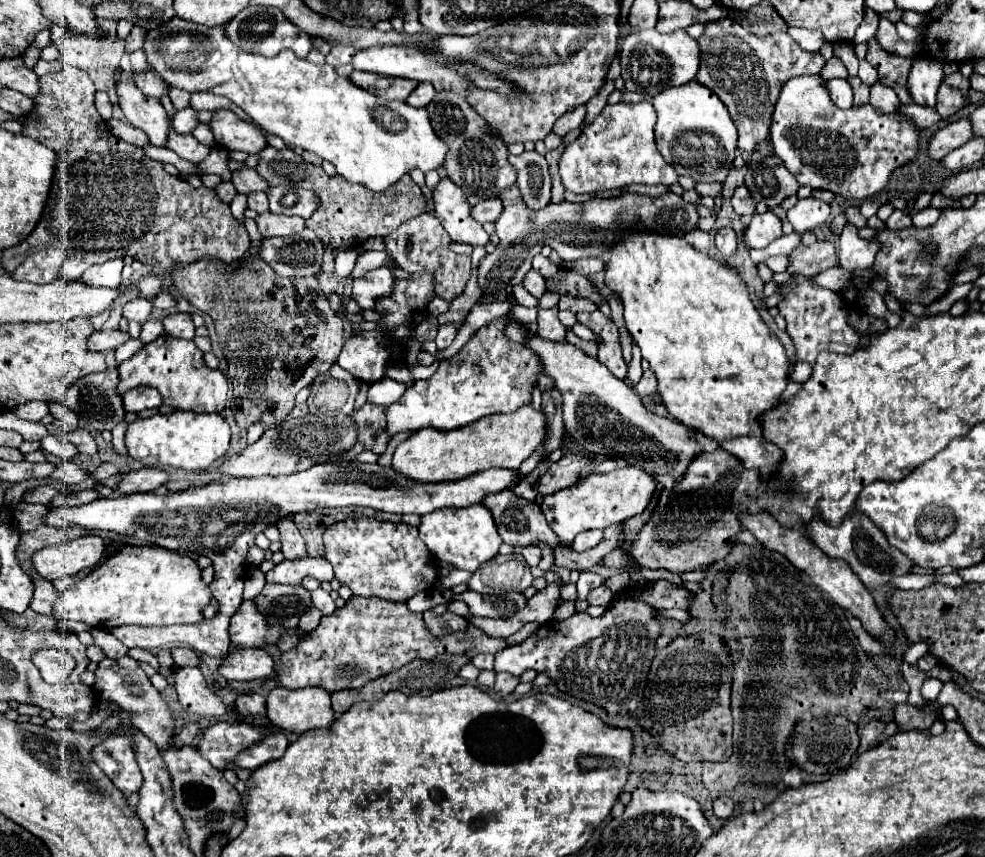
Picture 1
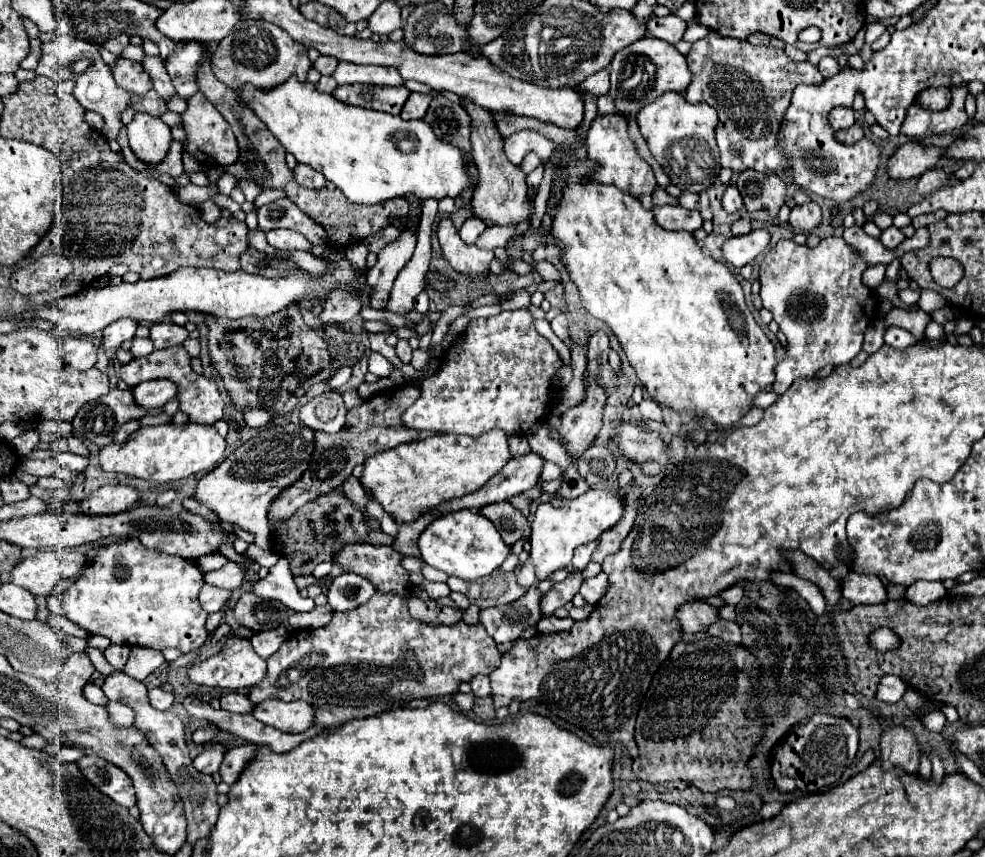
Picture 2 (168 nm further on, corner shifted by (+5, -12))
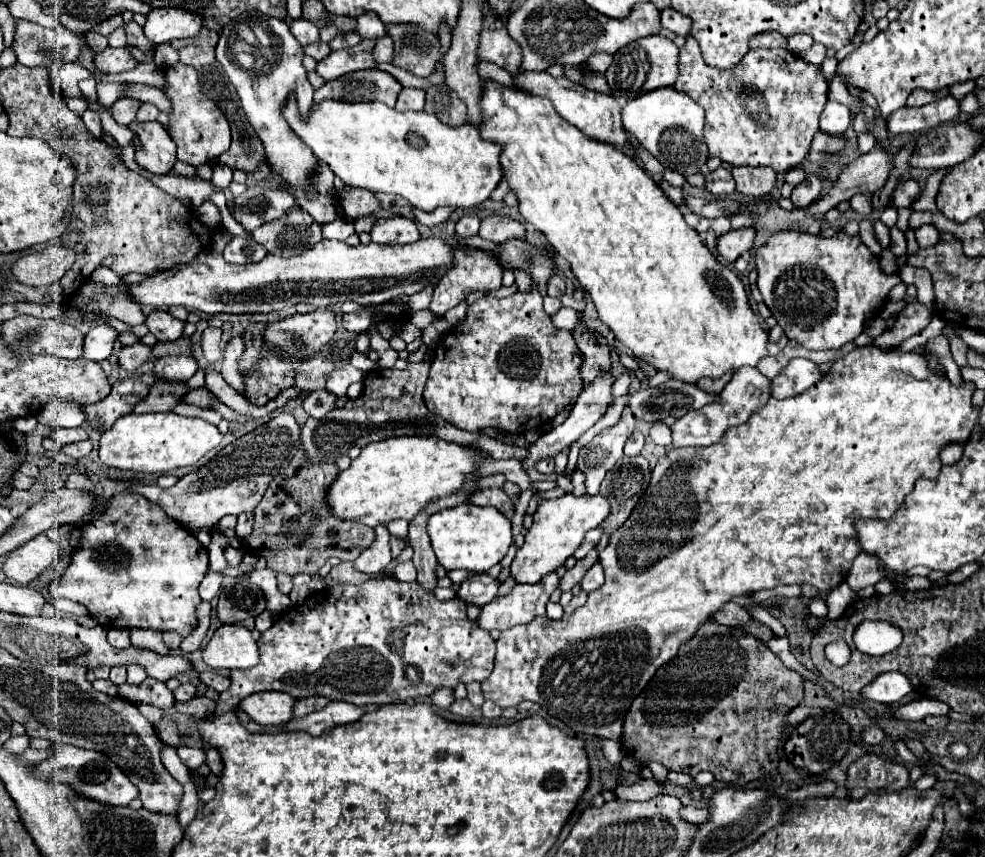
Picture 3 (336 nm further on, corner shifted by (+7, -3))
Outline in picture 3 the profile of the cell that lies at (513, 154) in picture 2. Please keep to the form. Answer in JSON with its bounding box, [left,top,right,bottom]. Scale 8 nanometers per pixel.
[284,97,502,211]

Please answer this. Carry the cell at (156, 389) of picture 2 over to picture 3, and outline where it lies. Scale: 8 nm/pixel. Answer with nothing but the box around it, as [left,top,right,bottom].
[154,355,198,381]

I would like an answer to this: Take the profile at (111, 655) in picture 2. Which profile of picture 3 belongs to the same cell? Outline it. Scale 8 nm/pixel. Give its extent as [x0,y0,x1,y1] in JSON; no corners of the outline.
[108,629,130,649]

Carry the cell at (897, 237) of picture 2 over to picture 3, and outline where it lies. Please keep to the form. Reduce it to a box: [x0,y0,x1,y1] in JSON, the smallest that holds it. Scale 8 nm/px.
[890,227,906,257]

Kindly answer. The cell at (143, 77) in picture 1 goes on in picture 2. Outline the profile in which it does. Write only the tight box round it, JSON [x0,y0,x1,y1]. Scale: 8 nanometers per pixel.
[112,58,152,94]

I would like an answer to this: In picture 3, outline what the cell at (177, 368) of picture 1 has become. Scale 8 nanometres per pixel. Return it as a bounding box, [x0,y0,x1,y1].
[118,343,150,371]

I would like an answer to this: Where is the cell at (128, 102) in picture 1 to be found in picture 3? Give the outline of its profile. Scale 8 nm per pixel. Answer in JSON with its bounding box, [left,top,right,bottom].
[130,123,176,175]

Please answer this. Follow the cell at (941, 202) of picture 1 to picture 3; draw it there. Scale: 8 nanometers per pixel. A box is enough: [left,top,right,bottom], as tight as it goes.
[908,211,932,229]

